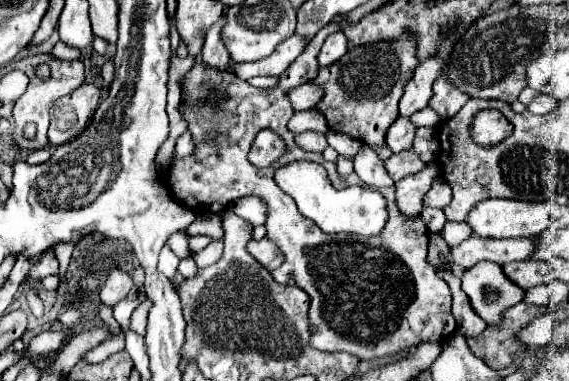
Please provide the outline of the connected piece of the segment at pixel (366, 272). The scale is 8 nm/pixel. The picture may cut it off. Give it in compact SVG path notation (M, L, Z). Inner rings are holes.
M333 22L327 24L325 28L321 28L317 32L317 36L309 42L305 52L285 70L285 74L281 74L279 84L275 88L267 88L267 90L253 88L245 80L237 80L237 76L233 76L231 70L229 72L209 72L209 68L205 68L205 64L201 64L201 60L197 60L193 64L193 68L187 72L187 76L179 82L181 92L185 96L185 100L179 106L179 112L187 122L187 130L191 132L195 146L203 144L203 142L215 142L217 150L213 156L207 156L205 160L197 160L195 154L189 154L185 158L171 158L171 164L167 170L167 184L169 184L171 196L179 204L187 206L189 202L193 202L189 208L207 210L213 214L225 210L231 200L239 200L245 196L261 198L263 204L267 206L267 220L265 220L267 238L285 256L285 262L271 274L277 280L277 284L299 286L309 294L309 298L311 298L311 306L309 306L311 338L309 338L309 342L313 344L313 348L327 350L327 352L349 352L349 354L357 356L359 360L375 360L375 358L383 358L383 356L391 356L395 352L407 350L421 340L447 340L455 330L455 320L451 314L451 290L445 280L439 280L439 276L433 272L433 268L425 260L427 258L425 224L421 220L413 222L413 220L403 218L395 206L395 188L381 188L381 194L387 198L387 212L389 212L389 220L387 220L381 236L371 236L371 238L353 236L353 234L329 236L327 232L321 232L317 228L317 224L313 224L309 218L301 216L295 202L277 188L277 184L273 182L275 168L257 168L257 166L249 164L249 158L247 158L257 132L263 128L269 128L271 132L277 132L285 140L285 144L289 144L289 148L285 152L287 156L281 156L281 160L277 160L277 164L287 164L293 160L311 160L311 162L323 164L332 185L337 189L361 184L361 180L355 176L355 172L345 178L334 180L337 178L335 164L325 162L321 158L321 154L303 152L293 142L293 134L287 130L287 120L293 116L293 108L291 108L289 100L285 98L285 92L289 88L315 80L317 70L319 70L317 54L321 50L321 44L325 42L325 38L331 32L337 32L337 30L339 30L339 26Z

